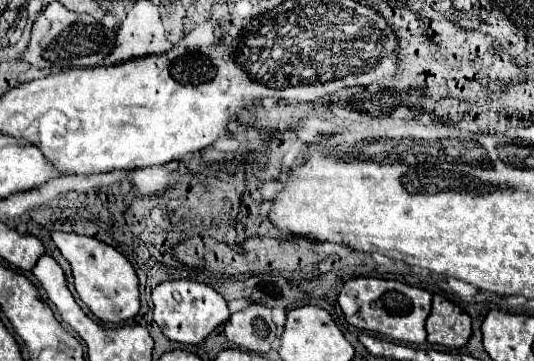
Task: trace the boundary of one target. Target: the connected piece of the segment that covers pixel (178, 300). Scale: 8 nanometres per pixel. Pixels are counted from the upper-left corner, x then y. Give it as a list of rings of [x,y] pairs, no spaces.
[[[170,280],[162,282],[152,290],[154,302],[154,322],[160,326],[162,334],[174,342],[198,344],[202,342],[216,326],[224,324],[230,316],[228,304],[214,288],[194,280]]]

